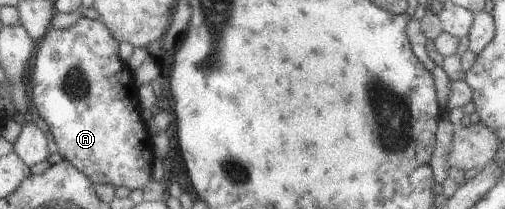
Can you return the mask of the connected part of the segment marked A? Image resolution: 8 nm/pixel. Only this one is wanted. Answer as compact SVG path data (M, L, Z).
M80 17L75 23L63 29L49 28L42 38L36 42L33 51L34 60L32 60L32 78L30 86L30 104L36 108L35 116L41 118L45 127L49 128L52 138L56 144L56 152L69 162L78 172L81 172L88 180L94 183L113 184L115 188L125 186L130 190L134 188L144 188L150 178L150 167L154 159L152 155L151 135L147 132L146 124L140 119L140 108L137 103L136 89L132 78L132 70L123 63L117 55L119 42L108 32L108 29L98 20L91 20L87 17Z

